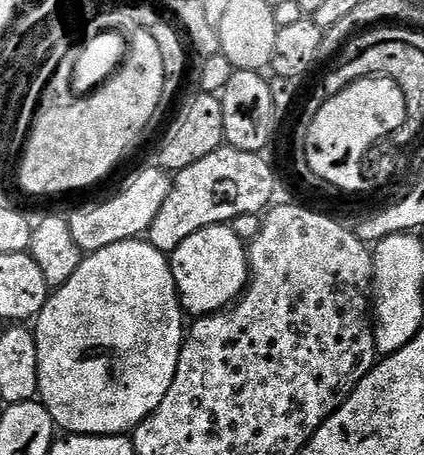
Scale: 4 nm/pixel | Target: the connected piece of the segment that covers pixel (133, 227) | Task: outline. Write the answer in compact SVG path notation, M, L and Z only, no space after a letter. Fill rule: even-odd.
M143 169L132 179L131 185L125 186L116 197L111 197L100 205L83 205L72 213L68 212L66 218L69 229L73 231L73 239L84 254L88 254L101 251L113 243L142 238L153 219L157 219L157 211L161 211L165 199L169 199L172 180L172 174L165 169Z

